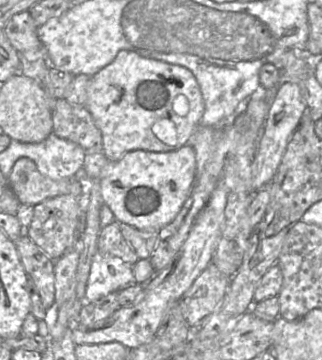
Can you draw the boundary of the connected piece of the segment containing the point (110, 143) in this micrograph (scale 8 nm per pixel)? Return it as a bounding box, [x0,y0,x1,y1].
[85,51,205,161]

